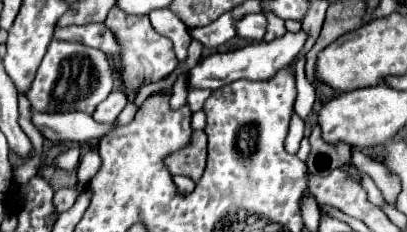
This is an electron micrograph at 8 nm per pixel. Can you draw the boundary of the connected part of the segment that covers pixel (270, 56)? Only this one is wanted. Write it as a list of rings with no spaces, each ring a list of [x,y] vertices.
[[[299,31],[299,33],[285,33],[283,37],[271,41],[271,43],[265,43],[265,41],[259,41],[259,43],[249,43],[245,45],[243,49],[237,49],[237,51],[229,51],[229,53],[215,53],[215,55],[209,55],[205,57],[201,63],[197,63],[191,71],[189,71],[189,87],[197,87],[197,89],[219,89],[227,83],[233,83],[233,81],[239,81],[239,79],[249,79],[249,81],[265,81],[269,79],[271,75],[277,75],[277,71],[281,71],[281,67],[289,65],[297,53],[303,49],[305,45],[305,31]]]

